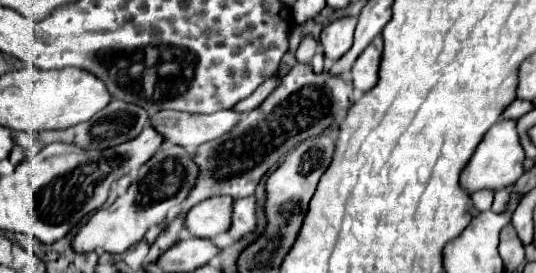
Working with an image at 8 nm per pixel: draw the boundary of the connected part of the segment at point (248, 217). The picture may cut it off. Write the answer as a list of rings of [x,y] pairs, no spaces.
[[[248,196],[248,198],[234,200],[234,206],[232,206],[232,226],[230,226],[228,234],[234,240],[242,238],[246,232],[254,230],[254,220],[256,220],[256,198]]]

